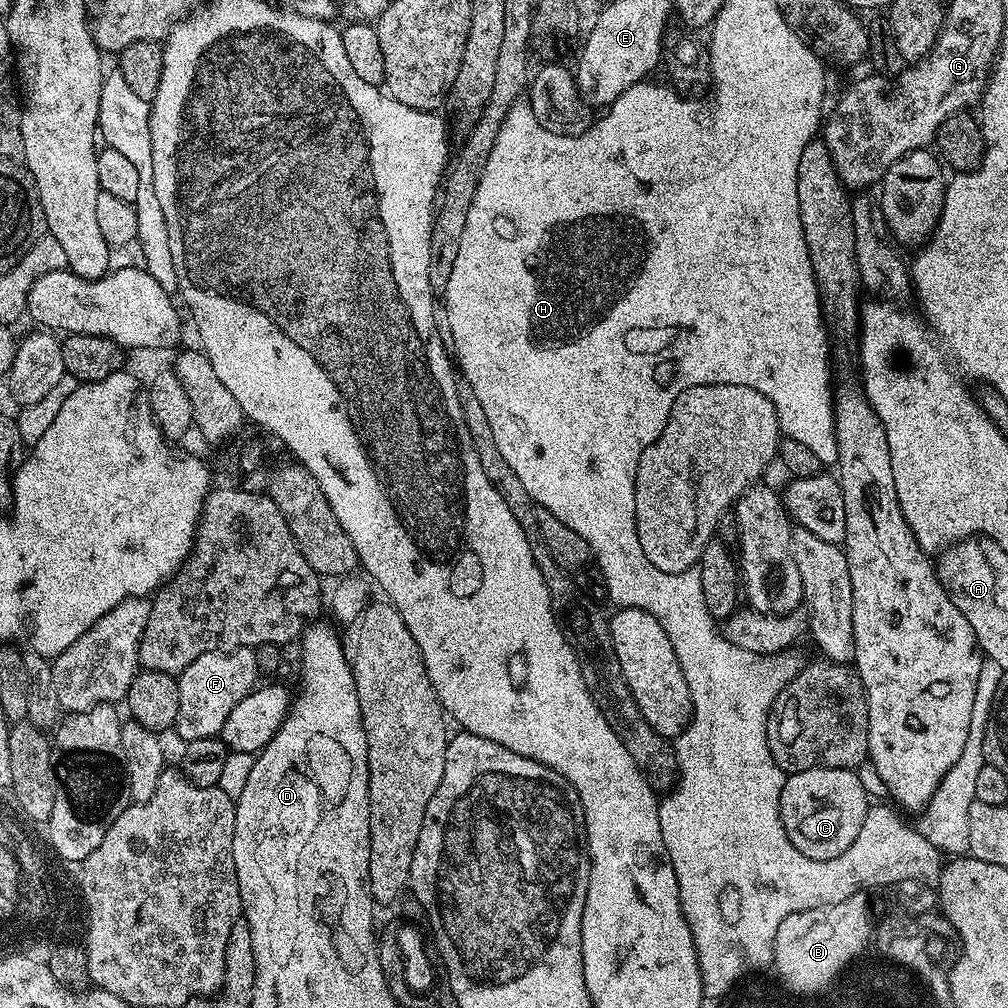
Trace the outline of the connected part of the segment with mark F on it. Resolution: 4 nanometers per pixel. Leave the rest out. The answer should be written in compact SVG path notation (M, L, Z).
M236 648L233 652L207 652L202 658L194 658L186 670L178 673L178 718L174 732L187 742L198 738L219 737L222 722L230 710L242 702L257 687L258 673L254 662L254 651L250 648Z

